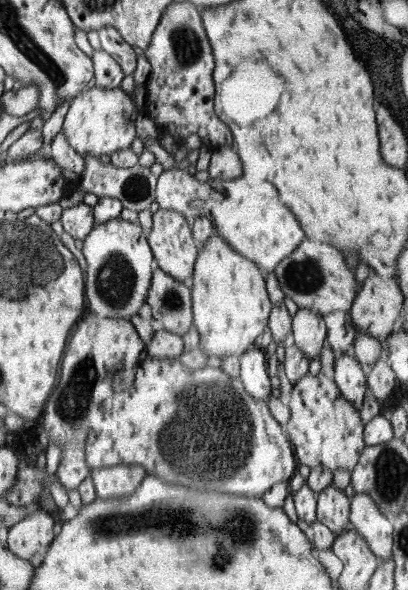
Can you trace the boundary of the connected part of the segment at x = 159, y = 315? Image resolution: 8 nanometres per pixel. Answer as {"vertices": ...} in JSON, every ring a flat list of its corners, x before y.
{"vertices":[[160,267,154,268,146,302,150,305,153,318,162,323,164,330,183,336,193,326,191,287,172,278]]}

